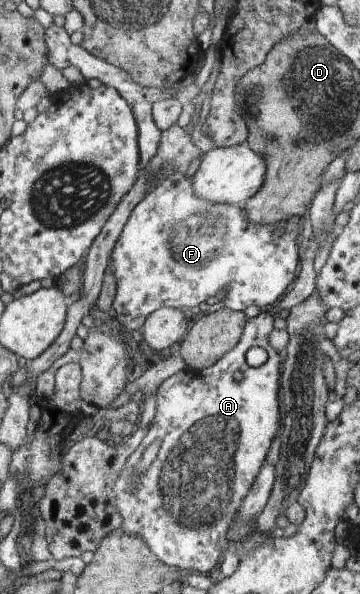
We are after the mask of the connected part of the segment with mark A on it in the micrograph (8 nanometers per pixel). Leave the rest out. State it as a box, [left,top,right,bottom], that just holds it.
[115,310,283,574]

